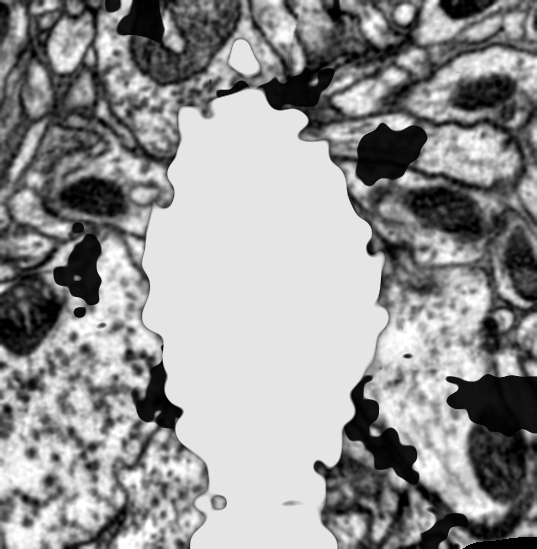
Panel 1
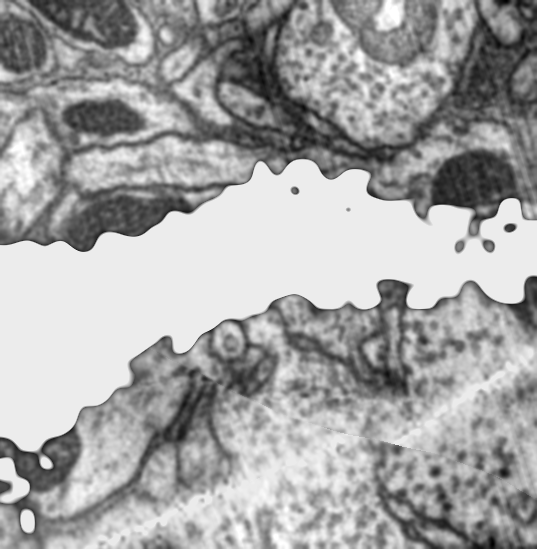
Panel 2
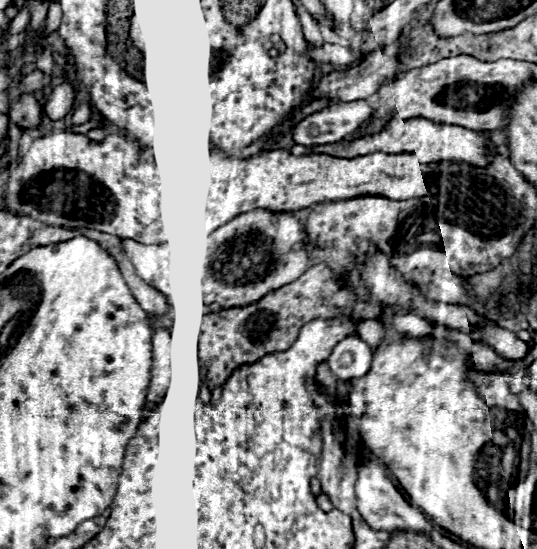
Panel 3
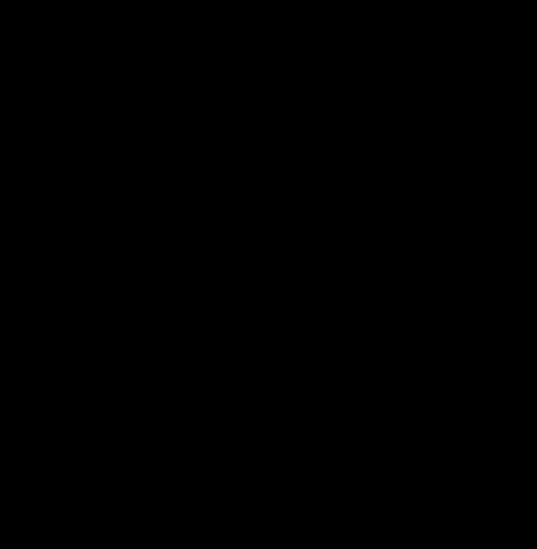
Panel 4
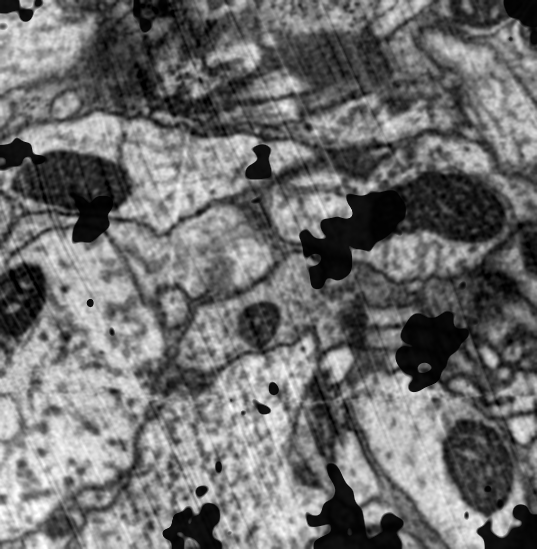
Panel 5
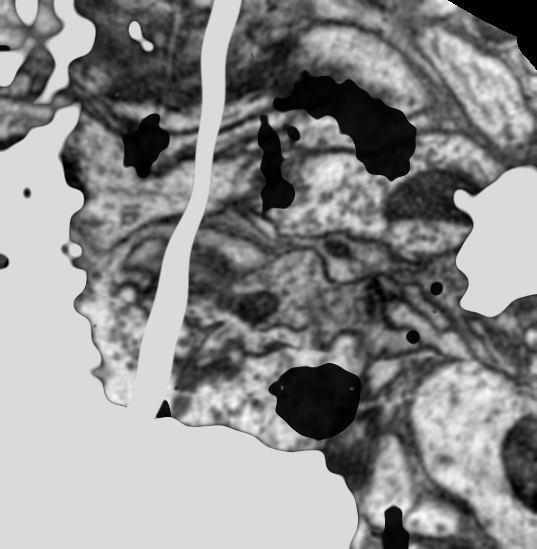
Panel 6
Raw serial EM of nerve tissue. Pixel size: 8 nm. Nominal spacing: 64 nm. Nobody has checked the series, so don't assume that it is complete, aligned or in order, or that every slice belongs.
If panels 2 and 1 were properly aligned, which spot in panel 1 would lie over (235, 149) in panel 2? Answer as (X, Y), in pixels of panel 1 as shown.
(326, 126)

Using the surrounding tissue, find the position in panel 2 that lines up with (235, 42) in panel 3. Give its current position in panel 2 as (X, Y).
(363, 31)

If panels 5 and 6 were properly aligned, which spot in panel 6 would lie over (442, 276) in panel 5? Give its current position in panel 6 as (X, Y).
(448, 258)

